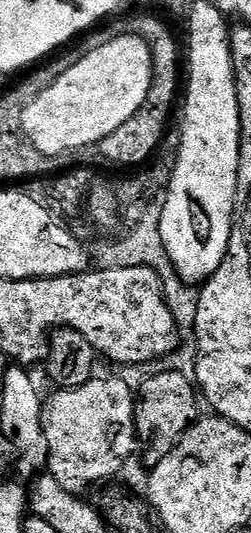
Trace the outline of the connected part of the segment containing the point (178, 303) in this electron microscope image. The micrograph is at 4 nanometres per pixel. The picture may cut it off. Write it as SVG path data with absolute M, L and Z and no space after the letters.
M153 203L130 226L131 229L124 237L119 237L116 241L103 241L96 249L93 249L93 261L98 268L116 269L117 267L149 267L157 271L161 279L163 288L163 298L173 315L176 325L180 330L194 330L197 323L197 303L199 302L199 289L194 284L182 281L179 272L173 267L169 259L169 251L165 251L165 243L161 243L161 211L162 204Z

